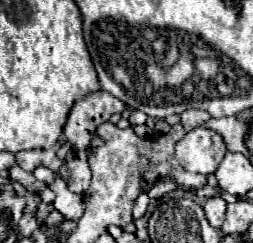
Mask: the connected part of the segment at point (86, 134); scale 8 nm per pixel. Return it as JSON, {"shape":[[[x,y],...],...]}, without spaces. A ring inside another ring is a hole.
{"shape":[[[90,93],[72,107],[64,125],[64,139],[78,147],[78,151],[86,151],[96,127],[108,121],[112,113],[122,113],[124,109],[126,105],[110,93]]]}

